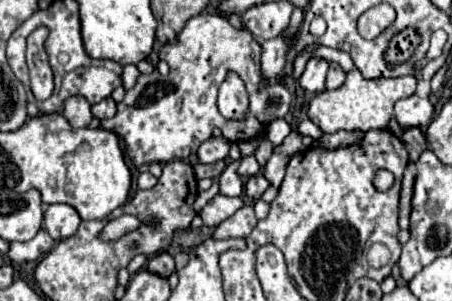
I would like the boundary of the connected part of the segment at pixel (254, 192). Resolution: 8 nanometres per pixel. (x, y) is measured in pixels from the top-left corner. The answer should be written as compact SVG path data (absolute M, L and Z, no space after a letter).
M257 174L257 176L251 176L251 178L247 180L247 184L245 184L245 194L247 194L249 198L253 198L253 200L259 200L261 194L263 194L267 188L269 188L269 182L265 180L265 176L263 176L263 174Z

